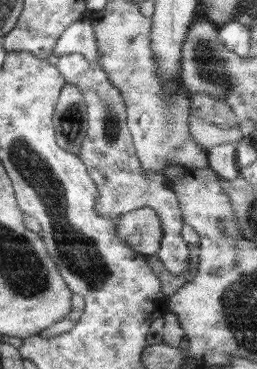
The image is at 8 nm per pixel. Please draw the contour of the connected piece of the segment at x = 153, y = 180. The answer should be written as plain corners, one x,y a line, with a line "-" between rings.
67,54
59,57
59,62
56,64
57,71
65,78
66,84
73,84
76,90
83,96
86,103
88,132
87,140
83,141
79,158
89,172
91,179
95,181
97,189
99,189
99,198
95,200
95,211
103,217
117,218
121,214
127,214
132,210
149,206
155,210
157,217
161,219
161,227
163,227
163,238
161,238
161,248
156,254
158,260
164,264
167,272
171,272
173,276
183,276
185,272
191,270
191,259
189,252
192,247
183,240
181,236
181,228
184,224
182,219
179,202
176,195
171,190
170,182
161,173
143,173
139,160
137,159
136,150
130,135
126,122
126,107
119,92
110,84
107,75
100,68
99,64
88,62
81,54

